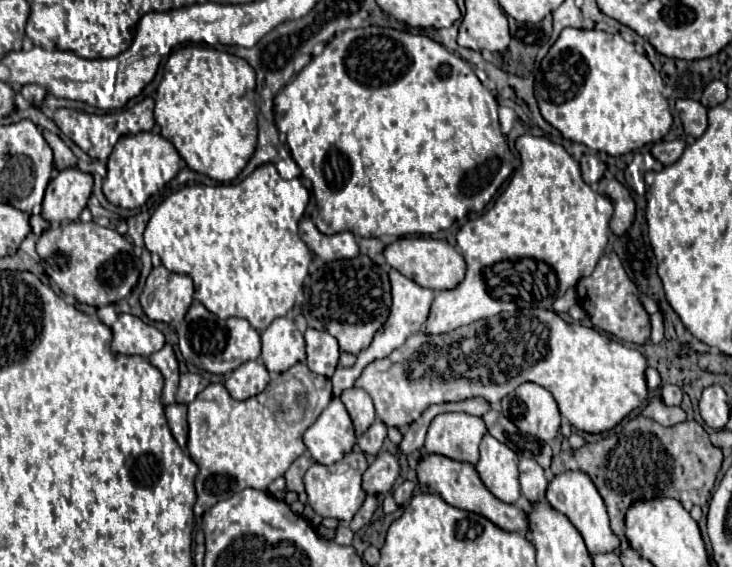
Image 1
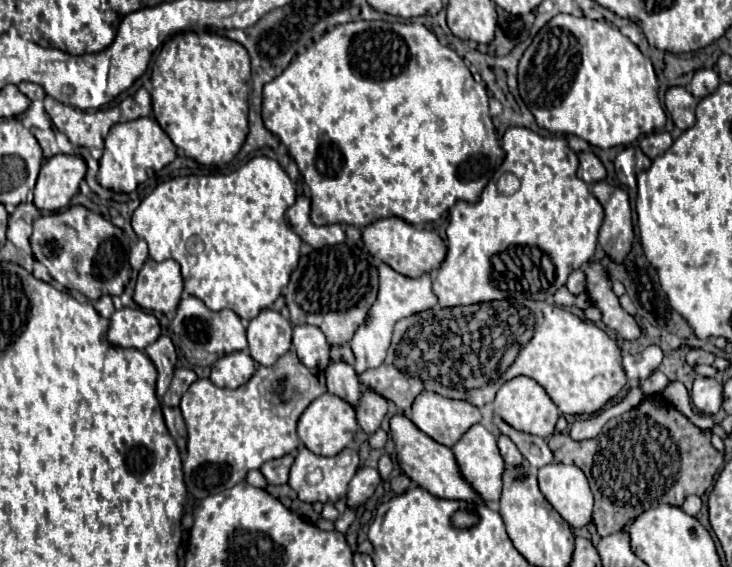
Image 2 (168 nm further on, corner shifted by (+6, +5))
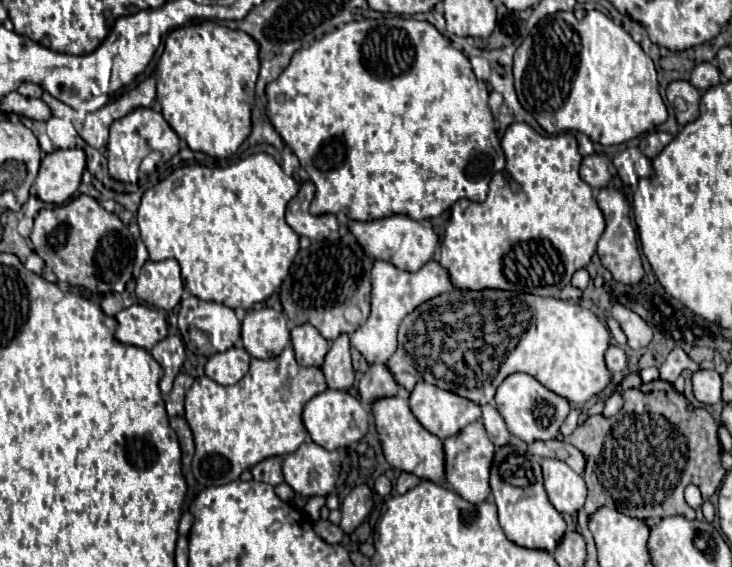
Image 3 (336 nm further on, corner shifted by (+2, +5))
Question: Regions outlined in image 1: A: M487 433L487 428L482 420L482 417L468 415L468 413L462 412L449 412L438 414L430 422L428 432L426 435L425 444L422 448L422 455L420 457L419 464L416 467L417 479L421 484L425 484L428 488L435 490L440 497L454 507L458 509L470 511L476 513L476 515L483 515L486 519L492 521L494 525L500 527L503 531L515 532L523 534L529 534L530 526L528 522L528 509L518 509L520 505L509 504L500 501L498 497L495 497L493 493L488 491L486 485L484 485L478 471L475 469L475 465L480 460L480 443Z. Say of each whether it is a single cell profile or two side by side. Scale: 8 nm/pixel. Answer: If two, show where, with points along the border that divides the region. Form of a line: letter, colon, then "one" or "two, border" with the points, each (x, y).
A: two, border (423, 453), (442, 454), (453, 460), (465, 461), (474, 465)

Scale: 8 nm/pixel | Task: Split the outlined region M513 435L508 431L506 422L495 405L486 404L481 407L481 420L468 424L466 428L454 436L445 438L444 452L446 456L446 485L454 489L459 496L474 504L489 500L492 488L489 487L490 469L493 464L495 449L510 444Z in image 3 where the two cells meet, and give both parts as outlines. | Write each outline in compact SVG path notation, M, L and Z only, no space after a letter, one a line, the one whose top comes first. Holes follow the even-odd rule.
M486 404L481 407L481 421L483 421L485 432L488 433L489 440L492 441L495 449L510 444L513 435L508 431L504 418L494 404Z
M477 420L468 424L461 432L445 438L443 442L446 456L446 485L454 489L459 496L468 502L478 504L489 500L492 495L492 488L489 487L489 476L495 455L495 446L489 440L488 433L485 432L483 421Z

